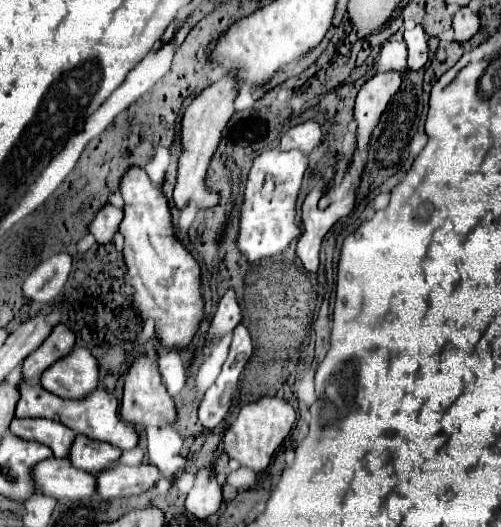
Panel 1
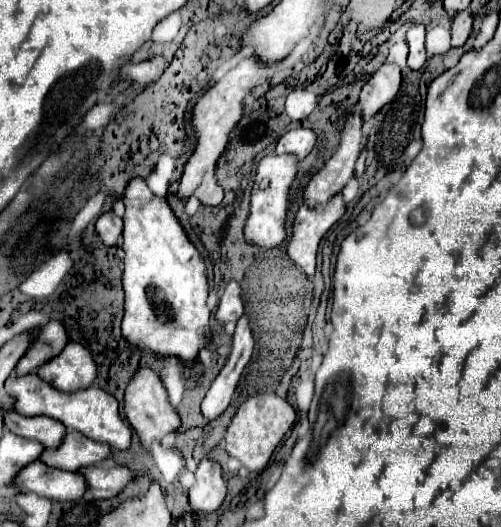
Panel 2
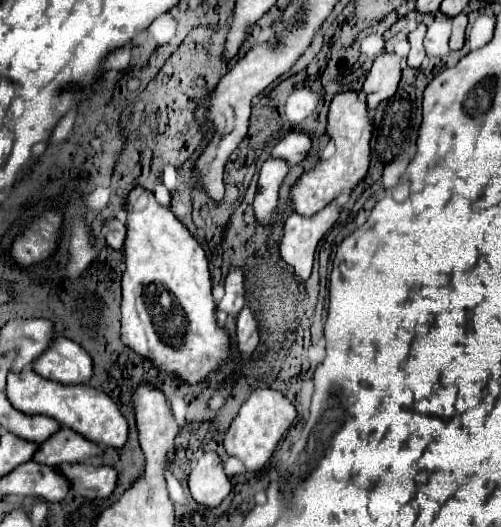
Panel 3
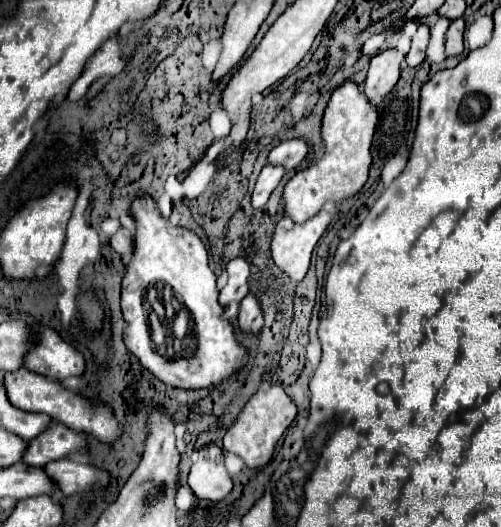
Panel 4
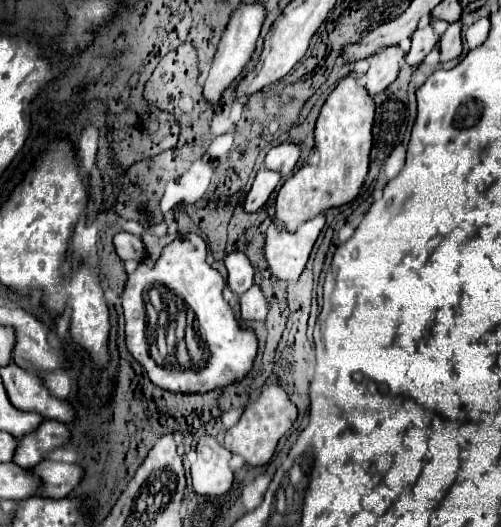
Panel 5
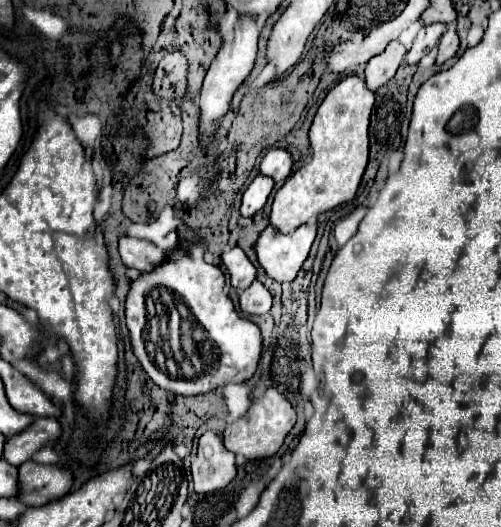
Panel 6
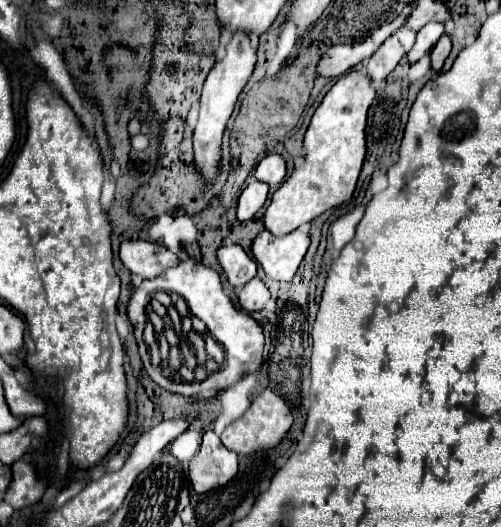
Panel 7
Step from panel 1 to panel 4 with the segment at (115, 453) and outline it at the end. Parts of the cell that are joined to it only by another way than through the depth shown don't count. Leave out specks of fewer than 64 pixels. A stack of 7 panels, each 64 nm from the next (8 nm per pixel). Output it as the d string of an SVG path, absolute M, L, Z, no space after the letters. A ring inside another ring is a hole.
M52 422L44 434L40 434L38 438L28 442L24 462L30 466L44 466L48 462L68 458L86 448L88 448L88 444L86 444L84 436L66 428L60 422Z

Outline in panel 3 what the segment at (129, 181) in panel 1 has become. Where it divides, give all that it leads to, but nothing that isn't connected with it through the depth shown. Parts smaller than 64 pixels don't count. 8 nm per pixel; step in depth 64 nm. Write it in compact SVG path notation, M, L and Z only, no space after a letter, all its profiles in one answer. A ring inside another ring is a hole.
M136 186L126 198L126 214L126 226L118 218L104 220L104 226L112 226L106 234L106 244L114 250L124 248L126 252L126 270L122 276L122 342L152 360L156 368L174 372L178 378L192 384L200 382L216 372L228 358L228 334L214 318L216 304L212 300L206 254L172 210L158 204L150 190ZM150 284L168 290L186 320L184 334L170 338L170 342L162 332L152 332L152 316L144 298L144 290Z

